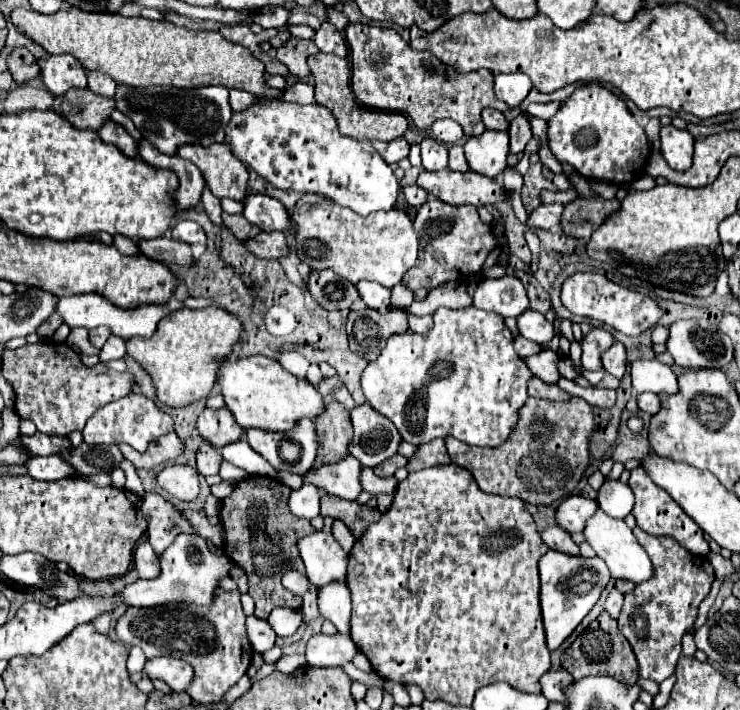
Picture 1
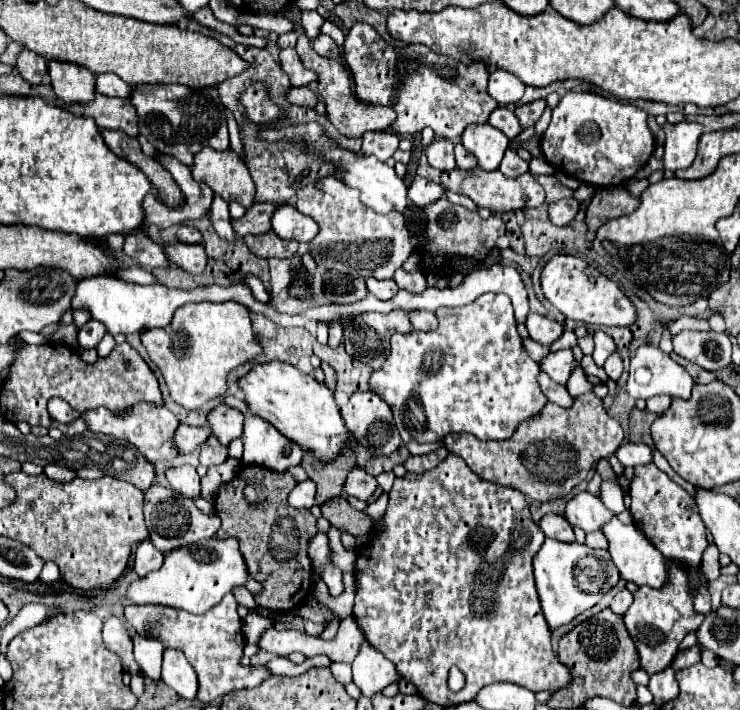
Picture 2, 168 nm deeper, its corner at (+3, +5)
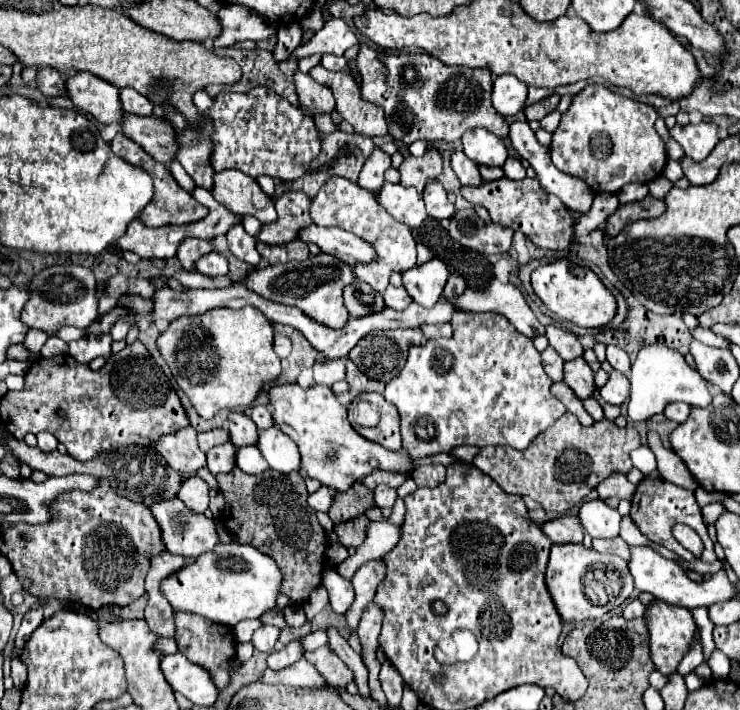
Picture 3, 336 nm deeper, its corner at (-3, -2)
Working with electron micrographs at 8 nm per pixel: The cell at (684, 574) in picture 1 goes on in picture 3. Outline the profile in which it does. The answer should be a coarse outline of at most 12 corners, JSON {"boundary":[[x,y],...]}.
{"boundary":[[646,608],[656,670],[674,674],[694,642],[692,612]]}

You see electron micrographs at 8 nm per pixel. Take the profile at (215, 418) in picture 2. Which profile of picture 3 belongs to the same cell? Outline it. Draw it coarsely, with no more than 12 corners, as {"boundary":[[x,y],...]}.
{"boundary":[[242,412],[228,416],[230,440],[236,448],[254,446],[258,428]]}

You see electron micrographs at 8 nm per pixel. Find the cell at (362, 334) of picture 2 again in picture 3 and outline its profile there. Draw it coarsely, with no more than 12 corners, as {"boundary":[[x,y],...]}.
{"boundary":[[374,330],[348,356],[388,384],[420,330]]}

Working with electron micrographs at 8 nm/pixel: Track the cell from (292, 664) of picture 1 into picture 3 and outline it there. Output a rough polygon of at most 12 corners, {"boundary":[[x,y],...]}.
{"boundary":[[330,646],[306,656],[330,684],[348,686],[352,670]]}

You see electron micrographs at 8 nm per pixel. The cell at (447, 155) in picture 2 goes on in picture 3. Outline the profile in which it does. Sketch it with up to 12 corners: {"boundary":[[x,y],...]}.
{"boundary":[[462,150],[452,154],[452,168],[462,186],[480,186],[478,164]]}

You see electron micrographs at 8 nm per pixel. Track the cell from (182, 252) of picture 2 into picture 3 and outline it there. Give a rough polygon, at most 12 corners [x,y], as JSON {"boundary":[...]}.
{"boundary":[[218,252],[198,260],[196,270],[206,276],[226,276],[228,260]]}

